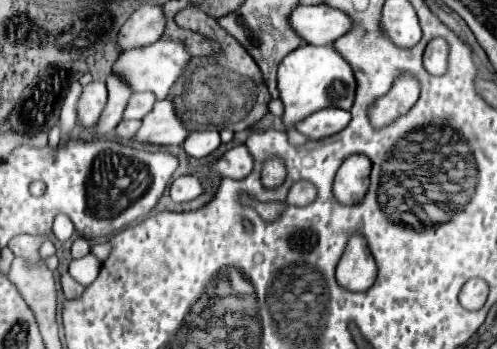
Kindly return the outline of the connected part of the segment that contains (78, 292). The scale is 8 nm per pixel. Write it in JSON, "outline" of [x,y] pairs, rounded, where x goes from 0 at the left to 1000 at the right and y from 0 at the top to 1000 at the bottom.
{"outline":[[[127,788],[123,794],[123,817],[127,817],[127,840],[131,840],[131,857],[155,857],[167,845],[171,822],[163,822],[155,805],[147,805],[139,788]]]}

